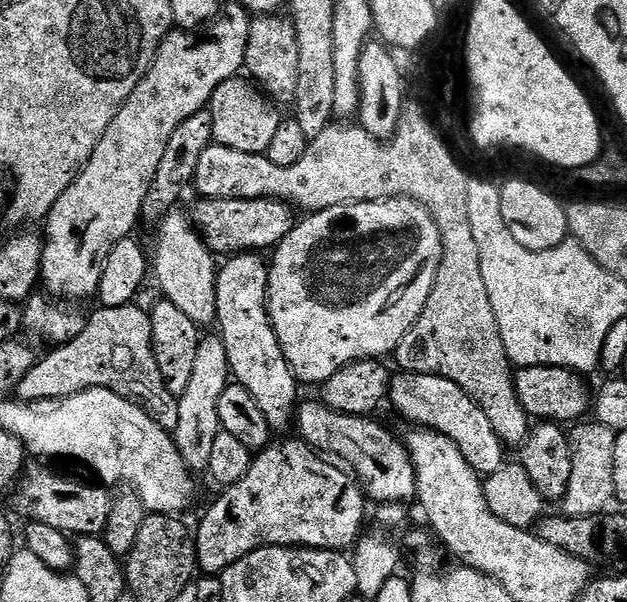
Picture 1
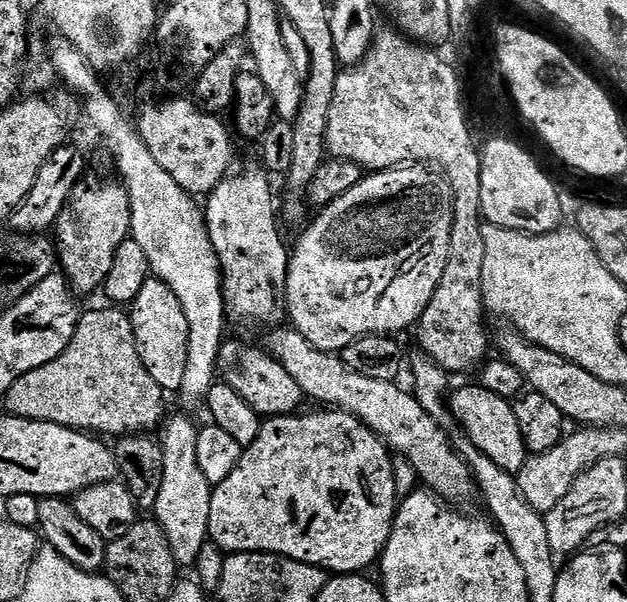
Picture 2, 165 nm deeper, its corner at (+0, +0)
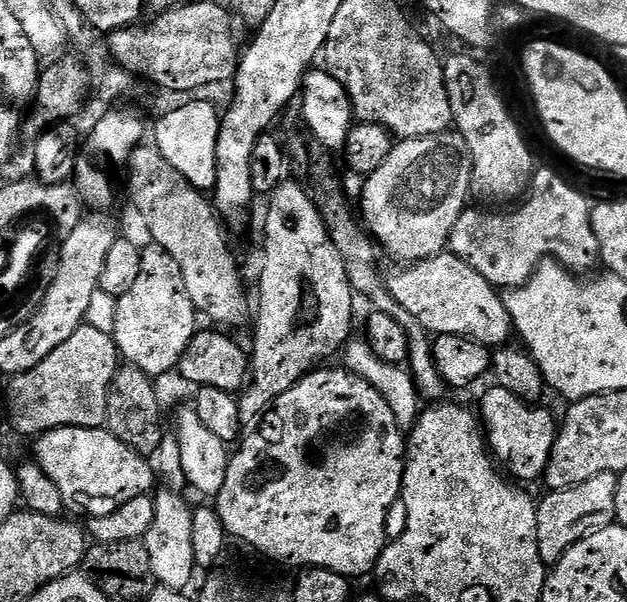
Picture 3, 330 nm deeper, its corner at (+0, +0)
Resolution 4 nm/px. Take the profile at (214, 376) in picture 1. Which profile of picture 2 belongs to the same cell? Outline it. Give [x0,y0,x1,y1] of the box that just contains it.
[154,416,213,566]

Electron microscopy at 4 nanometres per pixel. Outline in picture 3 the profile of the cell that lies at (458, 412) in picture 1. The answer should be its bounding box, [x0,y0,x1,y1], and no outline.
[478,386,558,481]

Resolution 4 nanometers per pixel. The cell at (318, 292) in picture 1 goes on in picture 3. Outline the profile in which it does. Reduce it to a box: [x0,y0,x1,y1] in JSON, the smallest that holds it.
[360,130,472,265]

